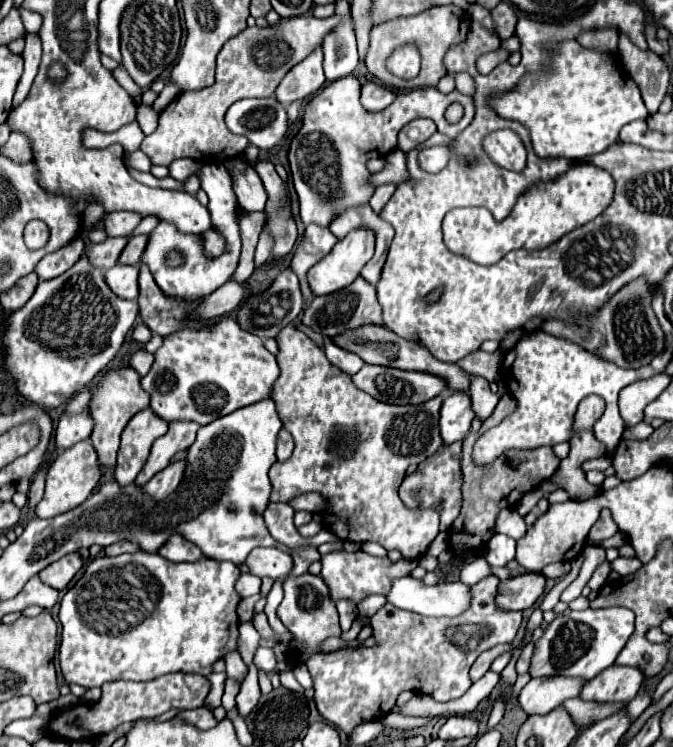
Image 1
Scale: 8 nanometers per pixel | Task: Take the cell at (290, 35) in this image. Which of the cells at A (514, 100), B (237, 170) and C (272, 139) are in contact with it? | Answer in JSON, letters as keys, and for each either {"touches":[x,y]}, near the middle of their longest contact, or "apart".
{"A":"apart","B":{"touches":[232,158]},"C":{"touches":[229,108]}}

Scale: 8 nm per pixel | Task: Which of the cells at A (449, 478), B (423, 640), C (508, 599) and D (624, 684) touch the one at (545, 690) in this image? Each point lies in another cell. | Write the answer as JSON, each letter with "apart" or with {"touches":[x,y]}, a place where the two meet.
{"A":"apart","B":"apart","C":"apart","D":{"touches":[581,688]}}

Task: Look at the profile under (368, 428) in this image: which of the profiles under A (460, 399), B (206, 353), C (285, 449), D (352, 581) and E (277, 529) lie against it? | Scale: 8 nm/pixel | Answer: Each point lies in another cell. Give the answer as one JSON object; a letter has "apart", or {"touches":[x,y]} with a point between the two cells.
{"A":{"touches":[438,421]},"B":{"touches":[277,376]},"C":{"touches":[293,443]},"D":{"touches":[411,559]},"E":{"touches":[332,533]}}

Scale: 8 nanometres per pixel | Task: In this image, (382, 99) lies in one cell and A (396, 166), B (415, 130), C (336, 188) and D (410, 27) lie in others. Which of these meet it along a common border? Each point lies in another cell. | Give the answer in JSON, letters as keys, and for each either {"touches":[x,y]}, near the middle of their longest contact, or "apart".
{"A":"apart","B":"apart","C":{"touches":[372,111]},"D":{"touches":[389,88]}}

